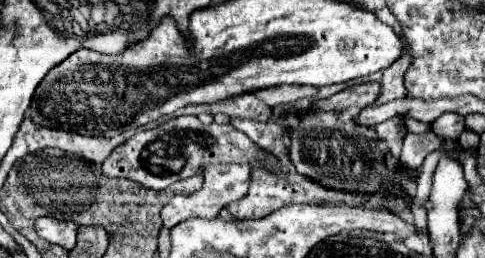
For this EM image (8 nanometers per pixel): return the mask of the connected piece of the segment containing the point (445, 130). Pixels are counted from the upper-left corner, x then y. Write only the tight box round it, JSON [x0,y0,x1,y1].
[432,113,464,135]

